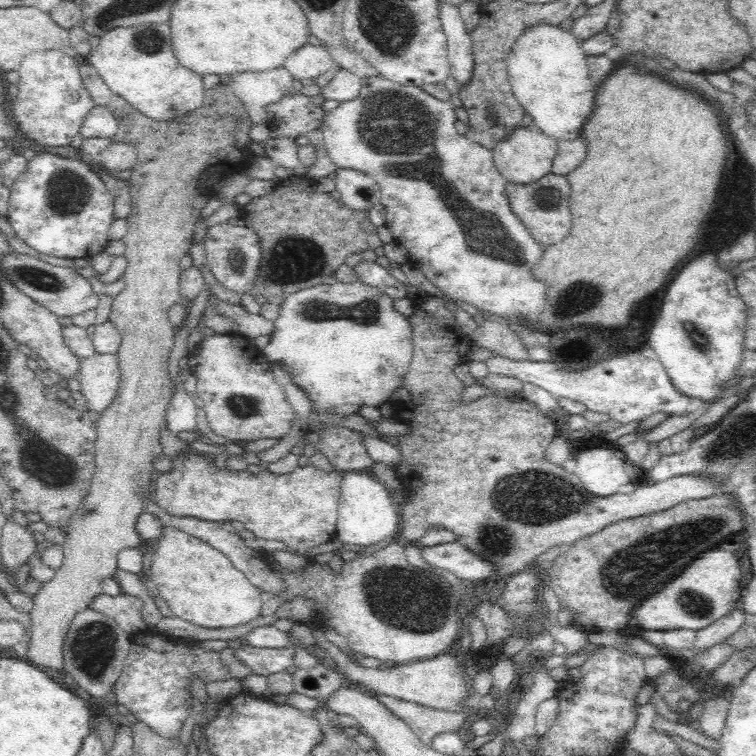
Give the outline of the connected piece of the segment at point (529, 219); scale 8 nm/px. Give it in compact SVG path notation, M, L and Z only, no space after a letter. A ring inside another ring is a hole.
M550 174L534 184L506 184L506 192L510 198L512 212L522 220L528 232L538 240L542 246L554 246L562 242L572 228L572 214L570 214L570 182L566 176Z

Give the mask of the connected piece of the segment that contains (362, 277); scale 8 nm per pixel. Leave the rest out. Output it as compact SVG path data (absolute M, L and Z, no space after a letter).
M360 262L356 268L358 274L358 282L368 284L372 288L378 288L382 294L390 296L392 300L400 300L408 296L408 288L402 286L400 282L396 282L386 268L380 268L376 262Z

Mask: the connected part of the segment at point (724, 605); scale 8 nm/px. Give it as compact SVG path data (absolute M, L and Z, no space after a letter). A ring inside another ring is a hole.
M708 550L702 552L702 556L696 556L686 568L680 572L680 576L674 576L658 594L644 600L632 618L640 622L640 630L704 630L706 626L714 624L716 620L722 620L722 616L730 614L734 608L738 608L738 602L742 602L742 566L736 552L730 550Z

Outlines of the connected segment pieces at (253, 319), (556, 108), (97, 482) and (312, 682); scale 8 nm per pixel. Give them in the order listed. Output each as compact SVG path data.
M216 302L216 308L222 316L228 316L232 318L238 328L240 328L240 336L248 338L248 340L256 340L258 336L266 336L266 338L274 338L274 322L266 320L262 314L254 316L254 314L248 314L244 312L238 304L230 304L230 302Z
M538 24L534 28L528 28L528 32L520 36L520 40L516 42L516 46L508 56L506 72L508 72L514 98L518 100L518 106L524 110L524 114L530 114L534 126L548 138L554 138L560 142L560 140L566 140L566 138L560 138L564 134L580 132L594 110L598 86L590 78L586 58L588 56L584 54L584 42L578 42L572 36L572 32L560 30L560 26L552 26L552 24Z
M218 84L214 90L206 90L206 94L204 94L204 104L196 110L196 112L190 112L188 116L182 116L182 118L178 118L178 120L168 120L168 122L156 122L156 120L150 120L150 118L146 118L144 114L140 114L140 112L136 112L134 110L134 114L130 114L130 116L126 116L126 118L122 118L120 120L120 124L118 124L118 134L114 136L114 138L110 138L112 142L122 142L122 144L132 144L132 146L136 146L136 152L138 152L138 160L136 160L136 164L134 164L134 174L132 174L132 178L128 180L130 182L130 194L132 194L132 212L130 212L130 216L128 216L128 232L126 232L126 236L122 238L124 242L126 242L126 260L128 260L128 268L126 268L126 274L122 276L122 280L124 280L124 284L126 284L126 288L114 298L114 302L112 302L112 310L110 310L110 320L116 324L116 328L118 328L118 332L122 334L122 346L118 348L118 362L120 362L120 372L122 372L122 378L120 378L120 388L118 388L118 392L116 392L116 396L114 396L114 400L112 400L112 404L106 408L106 410L102 410L100 414L100 420L96 422L96 428L98 428L98 440L96 440L96 464L98 464L98 468L96 468L96 474L94 474L94 480L92 480L92 488L90 488L90 494L88 494L88 498L80 504L80 508L78 508L78 512L72 516L72 520L70 520L70 528L68 528L68 534L70 536L66 536L64 538L64 564L62 564L62 568L58 568L56 570L56 576L50 580L50 582L46 582L34 596L32 596L32 604L34 604L34 608L28 612L30 614L30 642L28 642L28 652L26 652L26 662L28 664L32 664L32 666L36 666L36 668L40 668L40 670L54 670L54 672L60 672L60 670L66 670L64 668L64 640L66 640L66 634L68 634L68 628L70 628L70 624L72 624L72 620L74 620L74 616L78 616L78 612L82 612L82 610L86 610L88 606L90 606L90 602L98 596L98 594L102 594L102 580L106 580L106 578L112 578L114 576L114 572L118 570L118 552L122 552L124 548L144 548L146 546L146 542L140 538L140 534L138 534L138 530L136 530L136 526L138 526L138 518L146 512L144 508L146 508L146 504L148 504L148 498L150 498L150 488L152 488L152 482L156 480L156 476L158 476L158 472L156 472L156 468L154 468L154 460L160 456L160 454L164 454L164 446L162 446L162 424L166 422L164 420L164 412L166 412L166 406L170 404L170 400L172 400L172 376L170 376L170 372L168 372L168 358L170 358L170 352L172 352L172 346L174 346L174 336L176 336L176 328L172 326L172 322L170 322L170 318L168 318L168 312L170 312L170 306L174 306L174 304L180 304L182 302L182 296L180 296L180 268L178 268L178 264L180 264L180 260L190 252L190 246L194 244L194 224L196 224L196 220L198 218L202 218L202 208L206 208L206 202L212 198L212 196L216 196L216 192L212 190L212 186L208 184L210 182L210 176L214 176L214 174L220 174L222 178L224 176L232 176L232 174L236 174L236 172L244 172L246 168L248 168L248 160L242 160L242 156L250 156L252 152L248 150L248 148L242 148L246 142L252 142L250 140L250 128L252 128L252 120L248 118L248 112L246 112L246 108L244 108L244 104L242 104L242 100L234 94L234 90L230 88L230 86L224 86L224 84Z
M318 664L316 668L310 670L300 670L296 668L292 672L294 676L294 692L300 692L304 696L310 696L324 704L334 692L342 690L342 686L348 686L348 678L332 668L326 668Z

